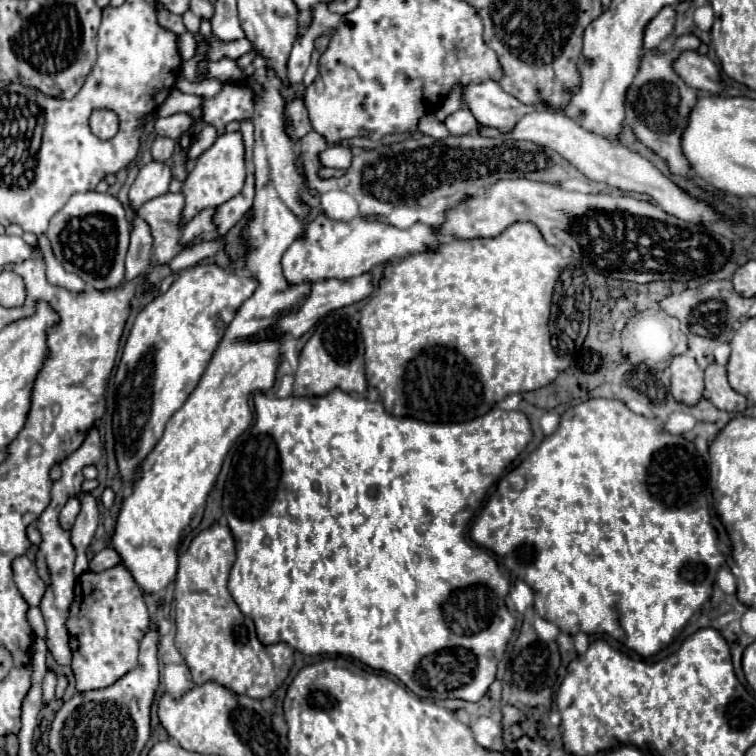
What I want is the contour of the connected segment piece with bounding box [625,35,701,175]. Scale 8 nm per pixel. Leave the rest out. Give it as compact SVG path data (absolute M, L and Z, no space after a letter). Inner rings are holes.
M683 35L672 44L670 49L667 48L668 44L664 40L661 43L663 50L660 55L643 55L641 69L639 69L633 85L629 87L627 101L625 101L625 109L627 109L625 125L635 131L637 139L641 143L645 143L649 149L659 153L669 163L669 169L675 175L685 175L689 169L689 163L681 151L679 141L681 141L681 133L687 125L689 111L695 105L699 93L683 83L683 79L671 69L671 63L683 51L687 51L687 49L695 51L699 47L699 43L701 41L695 35Z

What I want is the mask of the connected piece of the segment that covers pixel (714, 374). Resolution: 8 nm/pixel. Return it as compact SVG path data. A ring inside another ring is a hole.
M711 363L705 369L705 397L717 409L723 409L729 413L743 413L747 407L747 399L731 389L725 367L717 363Z

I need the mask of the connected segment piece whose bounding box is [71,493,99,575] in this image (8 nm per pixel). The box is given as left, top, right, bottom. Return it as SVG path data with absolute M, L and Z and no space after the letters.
M85 493L81 497L81 513L77 515L77 521L73 523L71 529L71 541L77 547L77 561L75 561L75 573L81 575L89 569L87 557L85 557L85 549L89 547L95 529L99 525L99 509L97 509L97 501L91 493Z

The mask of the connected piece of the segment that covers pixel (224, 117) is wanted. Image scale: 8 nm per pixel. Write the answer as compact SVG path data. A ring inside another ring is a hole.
M227 83L217 97L203 101L203 121L215 125L219 135L223 135L227 123L253 117L253 99L249 85Z

